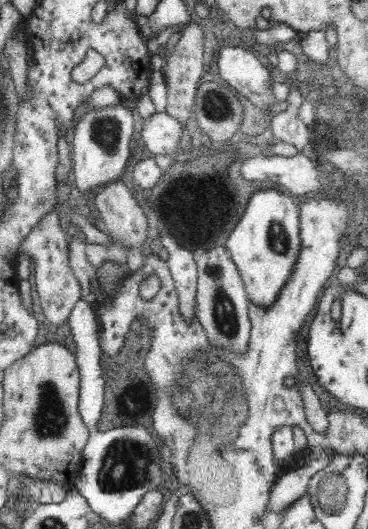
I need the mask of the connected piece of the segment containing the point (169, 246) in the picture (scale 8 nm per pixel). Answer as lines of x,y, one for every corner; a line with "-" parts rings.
168,234
162,236
162,244
168,251
167,264
173,277
180,315
188,327
197,319
197,262
196,254
178,245

